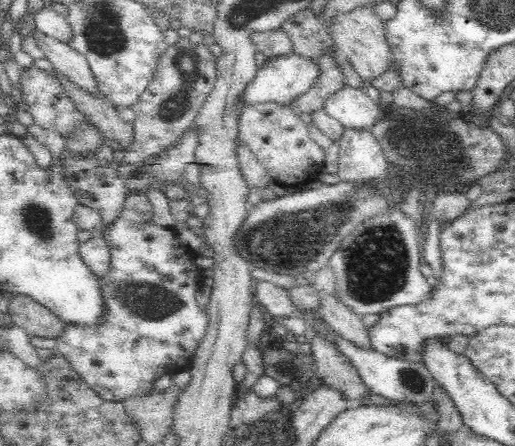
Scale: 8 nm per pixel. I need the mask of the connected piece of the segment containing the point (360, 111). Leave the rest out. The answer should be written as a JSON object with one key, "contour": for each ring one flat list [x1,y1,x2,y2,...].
{"contour":[[349,86,327,97,323,108,344,127,356,129,370,129,385,112,366,95,365,89]]}

